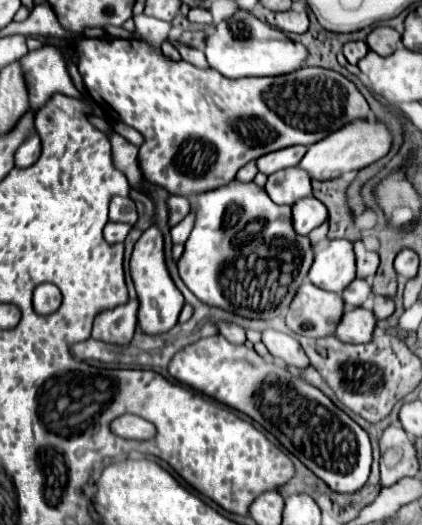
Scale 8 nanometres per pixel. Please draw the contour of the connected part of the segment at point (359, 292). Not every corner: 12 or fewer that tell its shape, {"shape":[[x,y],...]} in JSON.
{"shape":[[356,280],[344,290],[348,308],[362,306],[374,292],[366,280]]}

